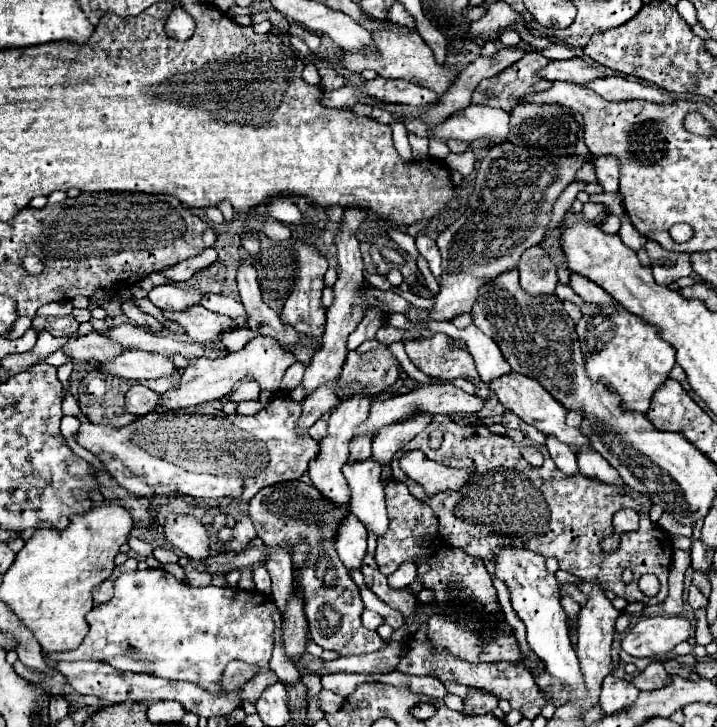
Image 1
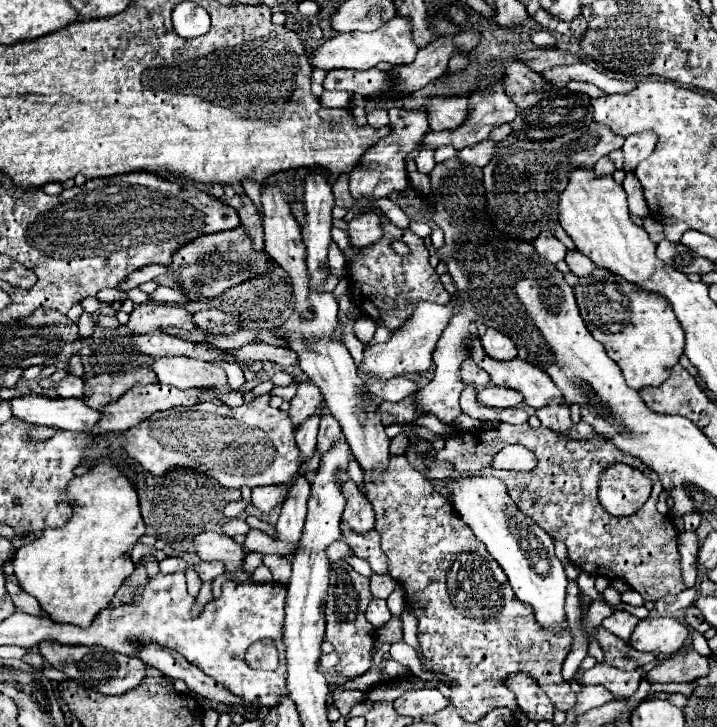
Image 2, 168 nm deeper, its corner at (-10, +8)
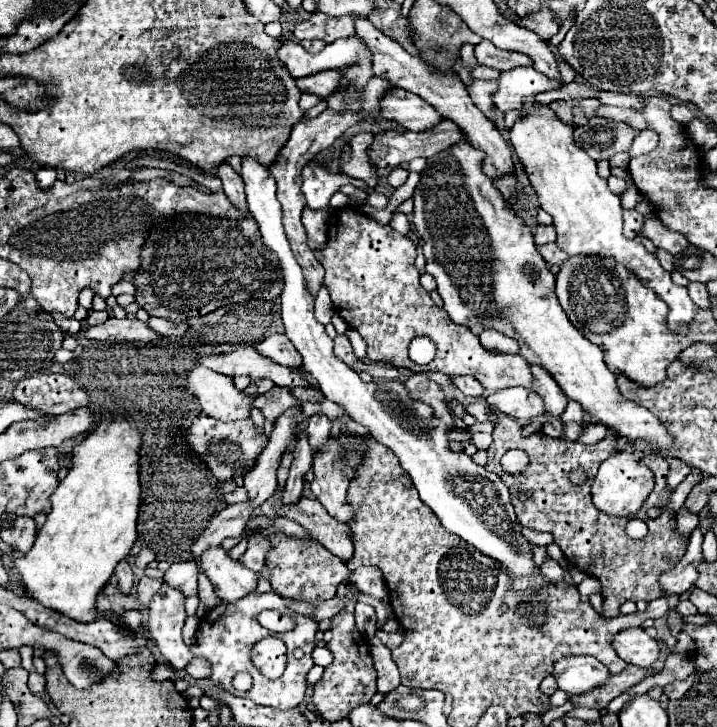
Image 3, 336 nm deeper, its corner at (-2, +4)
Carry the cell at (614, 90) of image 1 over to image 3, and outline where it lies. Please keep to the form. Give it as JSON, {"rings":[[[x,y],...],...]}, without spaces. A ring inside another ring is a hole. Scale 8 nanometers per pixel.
{"rings":[[[514,68],[510,72],[504,72],[498,78],[498,92],[494,94],[494,106],[502,112],[520,108],[524,104],[524,98],[532,98],[540,92],[562,88],[562,80],[550,80],[548,76],[542,76],[542,72],[536,72],[534,68]]]}

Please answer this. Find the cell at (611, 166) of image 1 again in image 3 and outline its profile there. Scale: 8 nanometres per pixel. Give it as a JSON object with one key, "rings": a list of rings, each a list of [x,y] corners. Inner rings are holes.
{"rings":[[[640,130],[638,136],[634,138],[634,144],[630,146],[628,154],[634,158],[634,156],[640,156],[640,154],[648,154],[656,148],[658,144],[658,134],[656,132],[650,132],[650,130]]]}

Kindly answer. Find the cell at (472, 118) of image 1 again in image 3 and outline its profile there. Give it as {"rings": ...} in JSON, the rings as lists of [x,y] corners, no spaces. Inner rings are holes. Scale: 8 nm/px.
{"rings":[[[394,88],[392,92],[388,92],[382,98],[380,106],[382,106],[382,112],[380,112],[382,118],[396,120],[404,124],[406,130],[412,130],[412,132],[434,130],[436,124],[442,122],[442,116],[438,116],[434,106],[426,104],[426,100],[402,88]]]}

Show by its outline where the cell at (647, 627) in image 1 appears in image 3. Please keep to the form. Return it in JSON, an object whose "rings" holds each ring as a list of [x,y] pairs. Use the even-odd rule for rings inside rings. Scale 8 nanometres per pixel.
{"rings":[[[626,628],[614,636],[612,646],[618,652],[618,656],[628,664],[648,668],[658,660],[664,642],[652,638],[642,628]]]}

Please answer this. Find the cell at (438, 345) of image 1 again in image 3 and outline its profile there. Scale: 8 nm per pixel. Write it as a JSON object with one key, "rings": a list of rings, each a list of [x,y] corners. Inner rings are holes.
{"rings":[[[450,376],[450,380],[456,388],[460,388],[464,392],[464,396],[470,396],[470,398],[484,396],[484,388],[474,376]]]}

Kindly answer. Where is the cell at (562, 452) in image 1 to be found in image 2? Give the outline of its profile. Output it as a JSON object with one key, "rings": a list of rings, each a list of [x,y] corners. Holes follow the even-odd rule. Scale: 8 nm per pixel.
{"rings":[[[562,400],[562,402],[550,402],[546,404],[546,408],[540,408],[536,412],[536,416],[540,418],[542,426],[554,430],[554,432],[564,432],[566,436],[566,428],[570,428],[570,406]]]}

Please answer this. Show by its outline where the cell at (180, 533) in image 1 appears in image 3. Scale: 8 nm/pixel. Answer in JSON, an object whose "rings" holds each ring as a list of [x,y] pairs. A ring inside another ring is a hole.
{"rings":[[[222,546],[206,548],[200,556],[200,570],[210,578],[216,594],[224,602],[236,602],[248,592],[256,590],[258,574],[248,570],[242,562],[230,558]]]}

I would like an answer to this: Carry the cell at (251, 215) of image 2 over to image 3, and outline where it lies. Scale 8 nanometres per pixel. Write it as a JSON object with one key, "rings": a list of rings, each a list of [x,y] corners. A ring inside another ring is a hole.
{"rings":[[[220,164],[218,166],[218,178],[222,180],[224,194],[234,204],[234,208],[238,208],[244,214],[244,218],[250,218],[250,212],[248,212],[248,206],[246,206],[246,194],[244,194],[242,178],[232,170],[230,164]]]}

